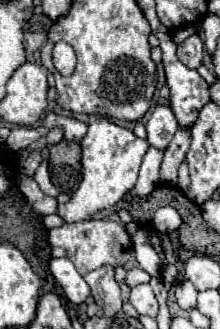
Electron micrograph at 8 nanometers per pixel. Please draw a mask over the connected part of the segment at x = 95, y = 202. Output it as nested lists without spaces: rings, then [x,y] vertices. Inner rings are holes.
[[[97,118],[93,122],[93,130],[89,130],[89,134],[81,140],[81,148],[83,148],[81,164],[85,166],[83,184],[77,188],[77,192],[71,196],[67,204],[59,204],[59,212],[57,212],[59,216],[63,216],[65,222],[89,220],[91,214],[103,208],[109,208],[125,192],[129,192],[137,182],[139,166],[145,152],[149,150],[149,142],[137,138],[131,130],[117,126],[107,118]],[[91,132],[93,132],[93,138],[91,138]]]

